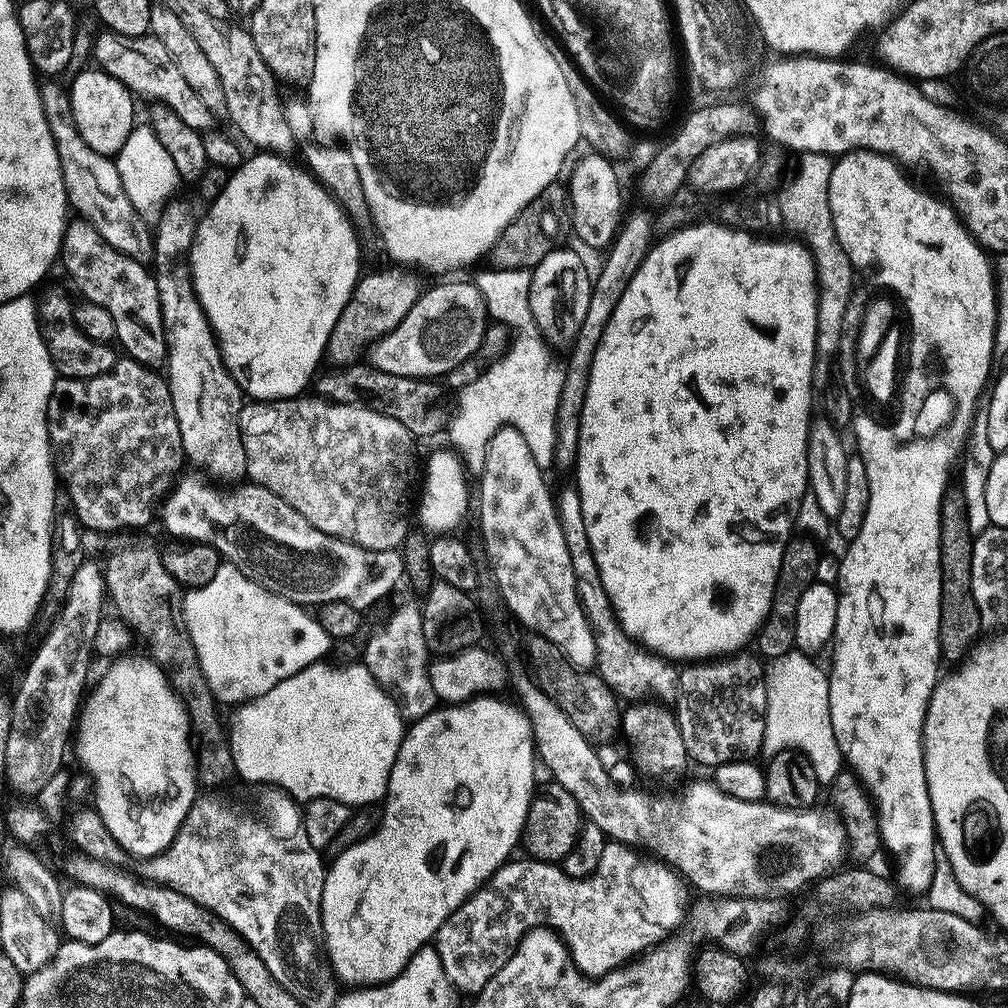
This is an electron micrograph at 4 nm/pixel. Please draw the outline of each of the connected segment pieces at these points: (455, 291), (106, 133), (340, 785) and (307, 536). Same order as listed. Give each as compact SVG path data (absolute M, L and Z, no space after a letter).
M452 280L433 288L431 285L420 295L418 302L410 306L410 314L406 314L394 330L371 342L366 360L386 374L440 378L436 376L444 376L462 367L479 350L489 328L490 317L475 283Z
M87 66L73 75L70 81L72 89L69 87L66 95L72 107L72 121L76 124L78 134L82 134L82 142L86 142L86 146L98 154L115 157L122 142L126 142L138 123L137 101L126 85L99 66Z
M321 662L311 664L298 674L278 682L274 690L266 690L264 696L258 696L253 700L247 700L235 709L232 721L227 721L226 733L229 748L233 752L236 776L241 780L249 780L252 786L275 786L288 793L297 802L307 802L314 798L334 798L338 802L349 806L379 805L384 797L388 795L388 783L390 782L390 770L394 766L394 758L402 746L402 738L406 731L406 721L401 716L399 706L392 700L391 696L384 691L363 662L357 664L328 664Z
M196 470L190 473L189 476L184 476L172 488L172 493L164 500L164 505L159 505L158 520L164 523L164 528L169 532L169 537L183 538L188 542L195 542L198 544L211 544L216 548L221 557L227 563L238 566L238 570L242 570L242 574L246 574L246 578L250 578L254 582L258 582L266 590L270 590L279 596L285 596L287 600L292 600L295 604L303 604L305 606L319 606L326 602L350 602L350 606L361 610L368 610L371 604L376 604L383 598L387 592L392 591L396 583L404 576L404 560L396 550L366 550L357 544L351 544L345 540L334 538L330 534L322 534L322 530L318 530L314 526L310 526L310 522L306 522L306 518L302 518L302 514L298 514L298 510L294 510L286 502L282 502L282 498L278 498L278 494L274 494L270 490L266 490L258 482L248 482L252 484L244 484L245 482L237 483L235 486L224 486L228 488L215 488L211 479L205 478L203 480L201 473Z

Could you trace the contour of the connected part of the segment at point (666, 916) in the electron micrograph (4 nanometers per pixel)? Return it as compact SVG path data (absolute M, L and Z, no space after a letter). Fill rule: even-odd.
M608 842L597 868L584 879L568 877L559 863L547 864L544 860L531 858L516 859L509 859L508 863L503 864L436 931L436 953L440 956L446 978L457 993L481 992L486 982L490 982L490 978L494 978L494 974L506 966L520 945L520 939L531 928L553 930L564 941L580 972L588 978L599 978L608 972L617 971L633 958L667 941L667 936L683 922L684 911L688 908L689 889L680 873L668 867L663 860L645 858L637 849L629 848L626 844ZM584 944L592 944L592 956L583 956Z

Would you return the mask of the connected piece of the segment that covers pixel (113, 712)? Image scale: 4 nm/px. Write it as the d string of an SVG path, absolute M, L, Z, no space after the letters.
M132 655L113 659L104 677L97 682L96 690L89 693L76 728L76 752L96 783L96 812L102 822L106 822L106 830L114 834L120 849L127 855L129 852L132 856L155 858L172 845L192 803L198 798L196 758L188 713L170 686L165 671L147 655Z

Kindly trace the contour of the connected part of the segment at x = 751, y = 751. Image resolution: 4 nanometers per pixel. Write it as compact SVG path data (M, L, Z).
M741 650L711 660L689 663L679 669L676 678L674 711L678 730L682 730L682 742L693 765L705 764L715 770L724 763L756 758L764 746L764 715L766 706L766 664L759 655Z

